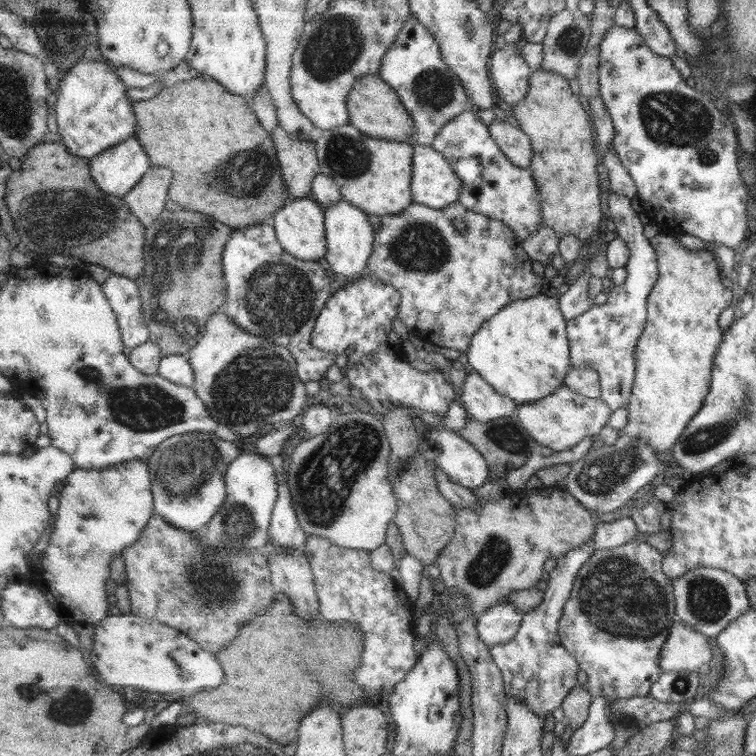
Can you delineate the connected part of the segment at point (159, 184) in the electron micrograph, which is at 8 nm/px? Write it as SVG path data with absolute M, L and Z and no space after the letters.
M154 166L125 196L125 202L145 227L153 224L161 216L167 198L170 198L170 186L173 181L171 168Z

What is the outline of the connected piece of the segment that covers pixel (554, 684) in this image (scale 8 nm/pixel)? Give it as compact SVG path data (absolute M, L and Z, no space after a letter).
M591 538L587 543L583 543L583 545L577 547L577 549L571 550L563 557L557 558L555 567L547 574L547 587L545 588L545 591L542 592L542 602L535 609L522 615L518 633L513 640L505 644L491 647L493 660L501 669L504 678L504 687L507 696L516 696L518 700L524 702L524 705L539 718L545 718L545 716L551 713L554 708L557 708L566 697L569 689L578 684L578 664L576 663L576 660L560 646L560 643L558 642L557 627L563 605L572 588L573 579L575 579L575 575L577 575L579 568L583 566L583 563L591 554L593 554L594 550L593 538Z

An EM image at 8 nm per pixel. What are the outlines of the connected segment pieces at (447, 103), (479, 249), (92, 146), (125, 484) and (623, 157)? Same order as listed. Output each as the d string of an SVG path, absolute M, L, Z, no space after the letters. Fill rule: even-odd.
M414 13L397 41L389 46L389 51L381 62L379 75L394 88L403 106L407 107L414 118L416 132L412 136L412 142L409 142L413 146L432 145L446 124L461 114L472 112L464 82L449 70L435 36L419 22Z
M459 201L439 210L435 207L414 203L404 210L403 213L382 217L381 228L379 228L374 235L375 248L368 262L368 274L373 274L386 283L391 283L399 290L402 294L402 302L398 319L409 328L410 332L438 346L453 348L459 352L467 353L472 340L474 340L474 334L486 324L487 320L490 320L491 317L497 315L499 311L505 309L508 305L511 305L511 302L519 300L520 298L529 298L541 290L541 277L531 272L532 260L529 260L526 251L522 249L522 241L516 236L515 231L510 226L507 226L505 222L495 220L485 213L468 209ZM455 218L462 219L465 222L465 233L459 232L459 230L453 226L453 220L455 220Z
M78 62L61 77L60 87L57 90L58 100L54 106L56 112L58 132L61 142L68 146L75 156L85 158L87 162L93 161L98 154L112 146L126 141L136 134L138 128L138 118L136 117L134 106L135 100L127 94L127 86L118 72L113 70L109 64L103 62Z
M137 459L99 470L76 468L67 477L59 493L59 500L57 519L41 562L43 574L39 584L43 586L41 590L50 603L62 615L62 621L95 626L110 615L109 610L113 610L105 590L105 582L111 578L111 560L129 546L135 546L155 514L150 466L147 461Z
M611 24L607 28L607 33L603 35L601 43L599 43L599 55L597 55L598 66L598 86L599 96L610 116L614 135L612 145L615 149L619 164L625 168L629 178L636 186L636 195L638 201L643 208L643 214L648 218L650 224L657 226L662 231L667 231L671 236L679 234L689 234L700 238L703 242L714 242L714 244L723 244L727 248L736 249L750 232L750 223L745 212L747 212L747 191L740 177L740 170L737 169L738 156L736 150L739 148L734 133L734 125L727 121L724 112L719 112L712 104L709 98L706 98L702 92L697 92L694 88L686 86L685 80L681 79L679 72L671 65L670 58L655 55L651 50L647 49L647 45L640 39L639 34L633 28L623 28Z

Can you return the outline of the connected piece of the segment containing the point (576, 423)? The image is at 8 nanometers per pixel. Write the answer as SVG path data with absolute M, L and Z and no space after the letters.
M562 384L546 397L519 404L518 419L539 447L559 452L573 448L583 438L596 438L599 430L606 426L611 411L600 397L587 398Z

